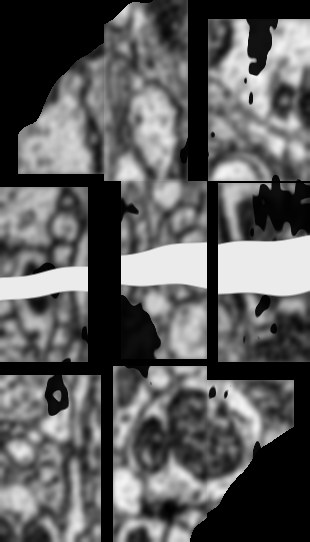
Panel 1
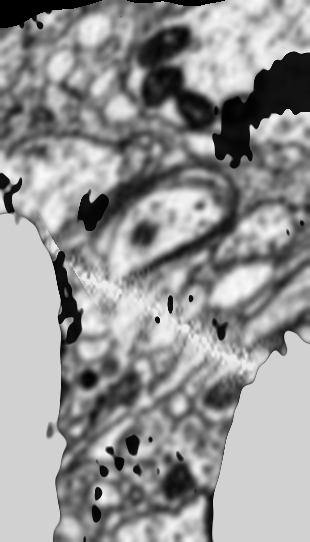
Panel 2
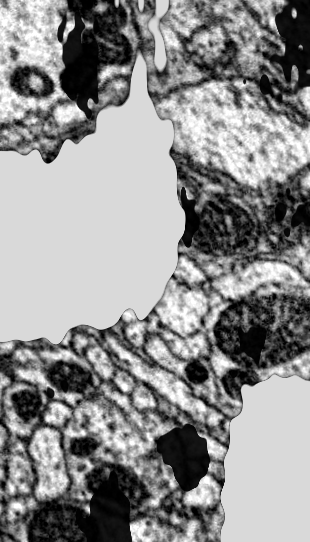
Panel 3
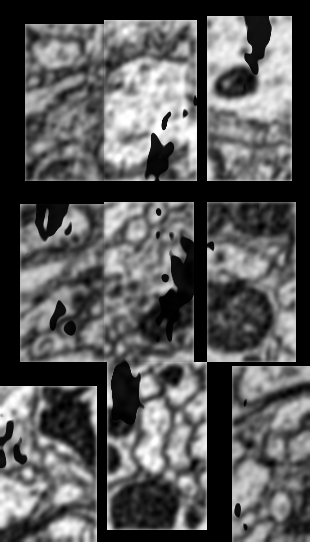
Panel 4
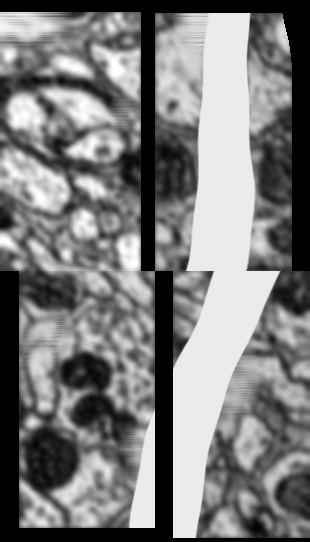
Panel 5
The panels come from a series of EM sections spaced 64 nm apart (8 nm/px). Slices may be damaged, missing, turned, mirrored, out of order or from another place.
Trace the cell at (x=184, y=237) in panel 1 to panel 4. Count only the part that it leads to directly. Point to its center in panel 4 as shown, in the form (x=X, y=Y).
(x=274, y=443)

